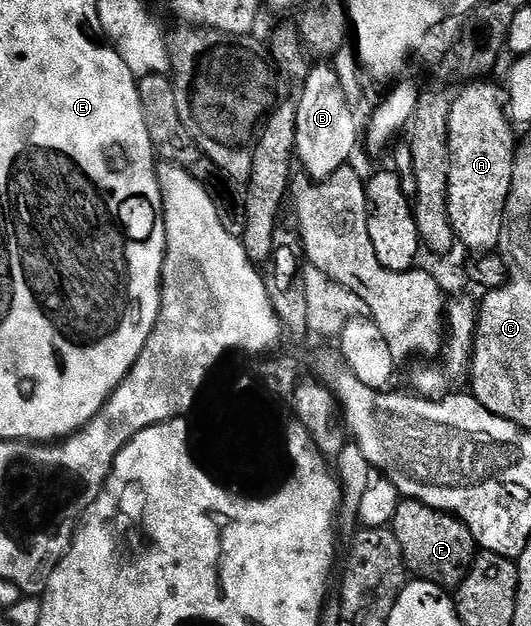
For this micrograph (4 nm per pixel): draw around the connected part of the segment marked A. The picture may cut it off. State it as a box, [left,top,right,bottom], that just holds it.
[448,82,515,254]

